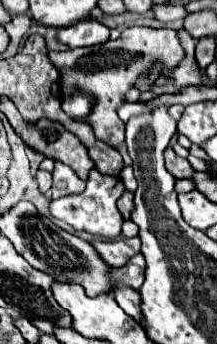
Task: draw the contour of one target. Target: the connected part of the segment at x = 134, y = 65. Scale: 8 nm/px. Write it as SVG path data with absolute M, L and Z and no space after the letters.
M132 26L122 32L120 40L116 40L116 54L104 50L102 46L90 46L90 48L72 48L66 52L50 52L48 56L52 64L62 70L62 82L66 88L82 88L96 94L96 106L92 108L86 120L94 128L98 140L116 146L124 142L124 122L116 114L116 108L124 104L122 100L124 92L130 90L130 86L138 80L140 72L144 72L150 62L160 60L168 66L176 66L176 62L184 58L184 48L180 44L176 30Z

